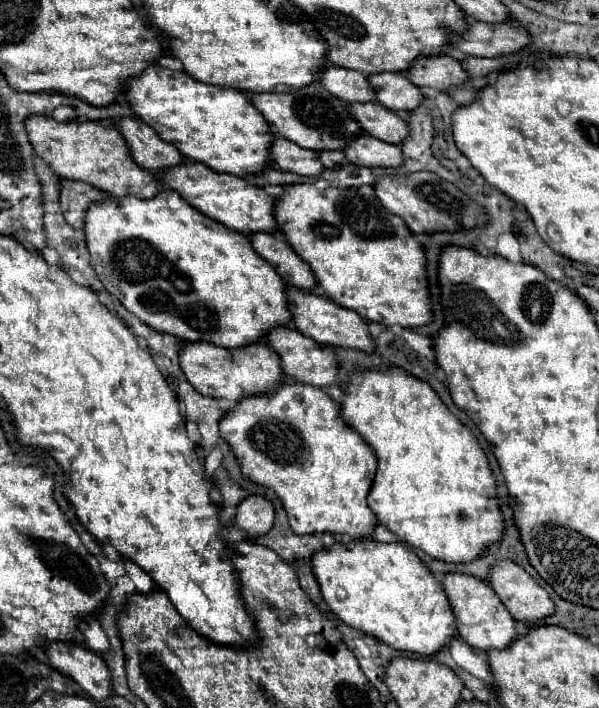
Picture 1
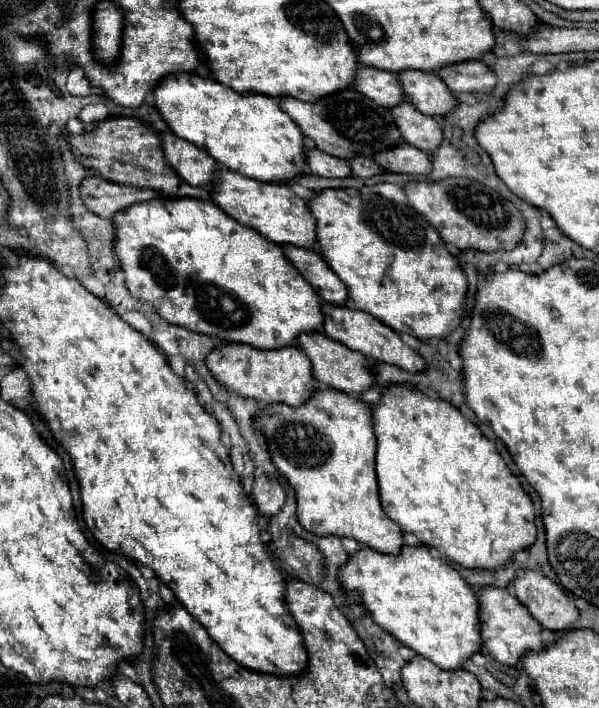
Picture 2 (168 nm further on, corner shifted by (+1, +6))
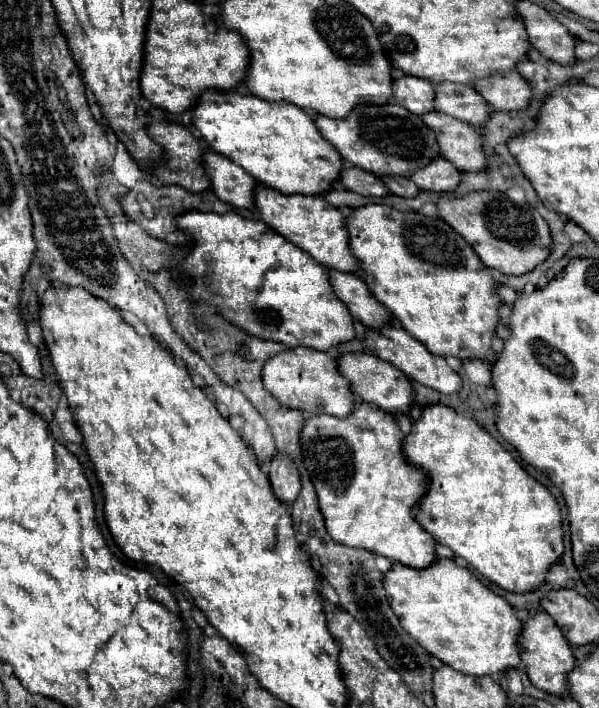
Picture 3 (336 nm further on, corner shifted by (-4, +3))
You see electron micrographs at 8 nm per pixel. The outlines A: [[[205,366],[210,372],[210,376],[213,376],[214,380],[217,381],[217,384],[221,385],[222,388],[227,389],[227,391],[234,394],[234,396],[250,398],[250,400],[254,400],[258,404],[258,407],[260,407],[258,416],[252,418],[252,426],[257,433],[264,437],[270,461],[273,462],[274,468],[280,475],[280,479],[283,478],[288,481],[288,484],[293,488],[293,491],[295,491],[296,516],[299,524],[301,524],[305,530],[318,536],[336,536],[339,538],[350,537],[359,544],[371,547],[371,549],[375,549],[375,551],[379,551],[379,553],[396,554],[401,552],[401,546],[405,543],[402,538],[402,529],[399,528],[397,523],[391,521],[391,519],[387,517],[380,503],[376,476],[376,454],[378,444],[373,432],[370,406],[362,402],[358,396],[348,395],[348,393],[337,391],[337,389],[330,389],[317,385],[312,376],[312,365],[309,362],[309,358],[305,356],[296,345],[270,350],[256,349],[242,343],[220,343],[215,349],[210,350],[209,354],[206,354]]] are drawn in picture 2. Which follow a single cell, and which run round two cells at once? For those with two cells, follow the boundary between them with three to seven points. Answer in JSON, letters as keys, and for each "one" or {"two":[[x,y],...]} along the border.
{"A":{"two":[[319,386],[298,405],[289,405],[286,402],[272,402],[260,408]]}}

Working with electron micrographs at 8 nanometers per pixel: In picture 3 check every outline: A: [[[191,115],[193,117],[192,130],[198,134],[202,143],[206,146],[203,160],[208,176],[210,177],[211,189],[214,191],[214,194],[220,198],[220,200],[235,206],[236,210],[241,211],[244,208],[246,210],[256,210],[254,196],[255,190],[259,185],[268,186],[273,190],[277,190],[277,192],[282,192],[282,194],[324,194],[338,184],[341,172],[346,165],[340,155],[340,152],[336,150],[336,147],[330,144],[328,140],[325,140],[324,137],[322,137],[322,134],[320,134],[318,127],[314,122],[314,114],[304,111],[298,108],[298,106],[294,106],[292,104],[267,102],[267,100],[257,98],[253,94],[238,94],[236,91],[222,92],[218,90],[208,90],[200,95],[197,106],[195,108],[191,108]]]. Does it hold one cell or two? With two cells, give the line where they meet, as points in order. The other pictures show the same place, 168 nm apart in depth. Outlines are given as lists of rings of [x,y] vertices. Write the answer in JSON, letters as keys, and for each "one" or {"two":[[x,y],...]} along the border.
{"A":{"two":[[206,150],[210,149],[229,157],[241,165],[259,184]]}}

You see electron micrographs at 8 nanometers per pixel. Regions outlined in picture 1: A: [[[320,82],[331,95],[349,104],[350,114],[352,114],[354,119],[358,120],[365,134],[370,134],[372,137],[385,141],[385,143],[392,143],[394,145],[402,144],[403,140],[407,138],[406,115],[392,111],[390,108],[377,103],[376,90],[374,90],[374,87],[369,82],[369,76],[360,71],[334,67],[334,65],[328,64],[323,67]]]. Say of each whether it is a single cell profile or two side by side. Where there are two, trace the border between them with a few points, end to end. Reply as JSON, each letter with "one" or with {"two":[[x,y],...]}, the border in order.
{"A":{"two":[[376,102],[353,102],[349,104]]}}

